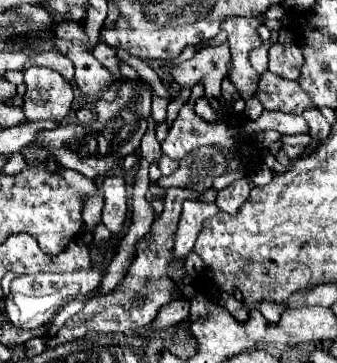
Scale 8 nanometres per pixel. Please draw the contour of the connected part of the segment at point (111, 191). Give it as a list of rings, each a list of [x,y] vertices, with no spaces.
[[[106,176],[104,184],[104,210],[102,222],[112,234],[120,234],[128,220],[128,190],[122,176]]]

